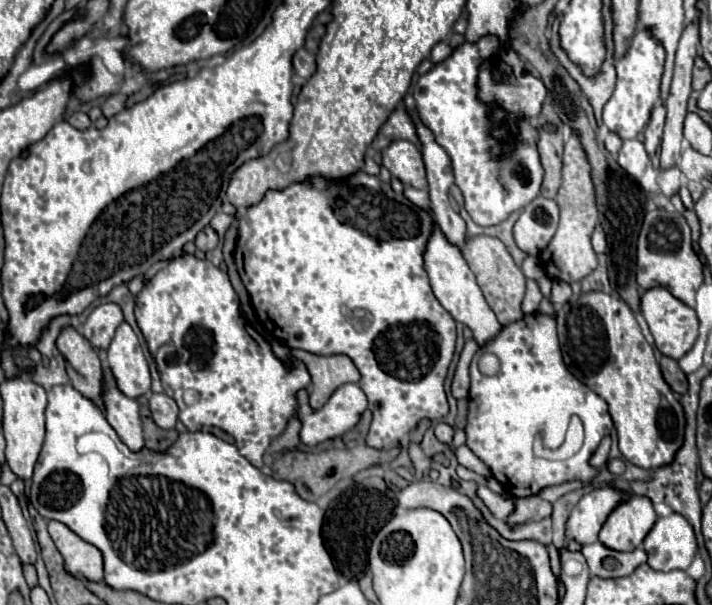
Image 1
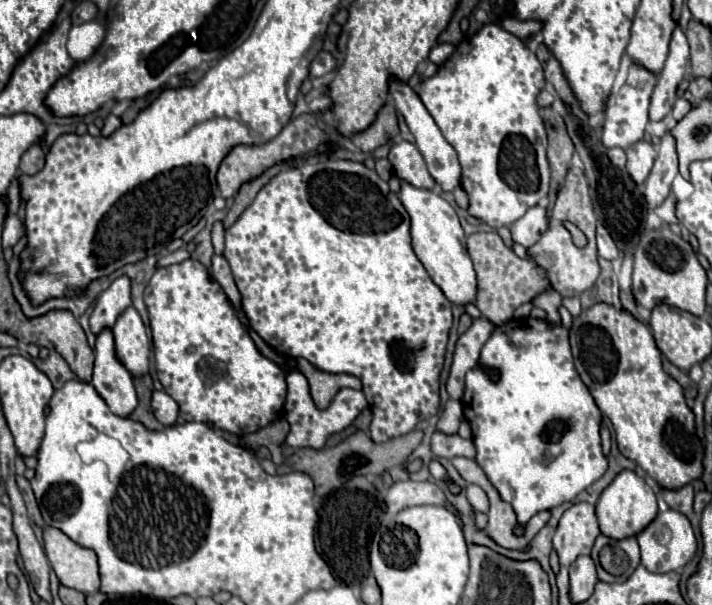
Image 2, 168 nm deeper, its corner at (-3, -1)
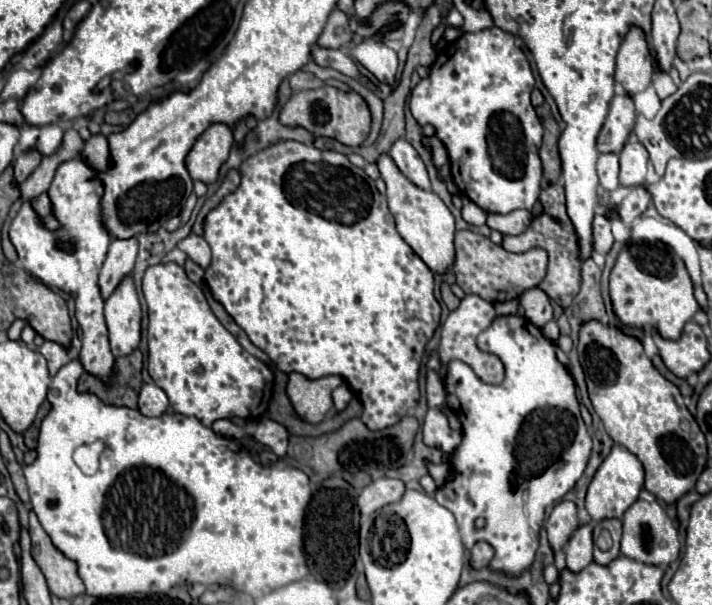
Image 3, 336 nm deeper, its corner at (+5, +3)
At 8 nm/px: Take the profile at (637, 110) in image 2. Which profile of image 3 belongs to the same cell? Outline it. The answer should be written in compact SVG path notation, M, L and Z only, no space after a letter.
M614 96L610 102L606 122L598 134L598 146L596 146L598 152L618 154L634 128L634 118L636 118L634 102L628 100L628 96Z

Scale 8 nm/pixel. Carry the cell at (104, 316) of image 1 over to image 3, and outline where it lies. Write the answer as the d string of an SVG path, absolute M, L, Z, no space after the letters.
M114 238L108 248L108 256L104 260L104 266L100 270L100 294L102 298L108 298L112 294L112 288L120 284L120 276L126 276L132 272L134 262L138 256L138 240L136 238Z

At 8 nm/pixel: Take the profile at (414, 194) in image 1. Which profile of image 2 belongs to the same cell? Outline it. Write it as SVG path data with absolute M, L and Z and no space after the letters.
M402 182L400 200L412 218L412 246L418 260L428 270L434 284L444 292L444 296L454 306L476 304L476 272L472 268L472 260L466 252L466 236L458 222L452 206L436 192L414 188L408 182Z

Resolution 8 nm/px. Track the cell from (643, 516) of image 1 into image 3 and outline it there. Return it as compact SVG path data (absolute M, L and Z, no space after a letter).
M614 444L610 454L604 458L600 468L596 470L588 494L586 494L586 510L594 522L604 518L622 518L622 514L638 500L638 494L644 486L644 470L640 460L626 448Z

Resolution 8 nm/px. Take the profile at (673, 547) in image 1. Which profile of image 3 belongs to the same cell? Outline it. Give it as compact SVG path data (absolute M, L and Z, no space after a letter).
M636 500L622 516L622 542L620 552L632 560L652 564L652 566L668 566L680 556L680 540L674 522L666 516L664 508L658 502Z

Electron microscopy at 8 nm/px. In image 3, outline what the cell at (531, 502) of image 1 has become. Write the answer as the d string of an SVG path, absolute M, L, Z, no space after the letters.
M476 544L470 550L470 568L472 570L484 568L490 560L492 560L492 548L488 548L488 544Z

